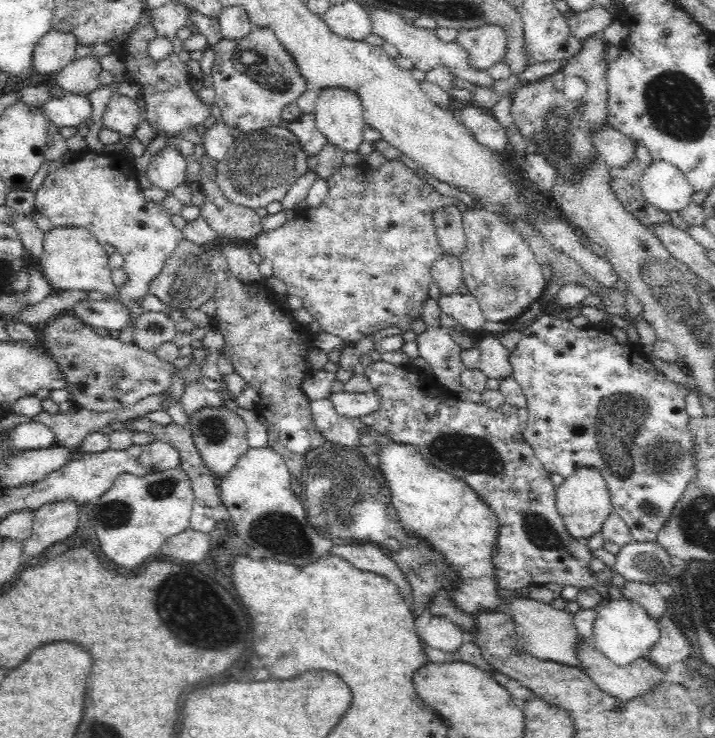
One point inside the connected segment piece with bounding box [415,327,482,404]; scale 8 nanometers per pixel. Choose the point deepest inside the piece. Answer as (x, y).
(435, 345)

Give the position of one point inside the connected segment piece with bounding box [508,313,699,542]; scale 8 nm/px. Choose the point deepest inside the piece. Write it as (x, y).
(592, 402)

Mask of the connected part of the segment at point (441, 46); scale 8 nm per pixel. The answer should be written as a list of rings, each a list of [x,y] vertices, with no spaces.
[[[372,8],[368,10],[372,19],[372,32],[397,48],[398,56],[406,57],[414,63],[416,70],[428,72],[432,68],[445,68],[455,78],[472,82],[481,87],[492,87],[496,84],[486,69],[474,69],[468,59],[468,51],[456,41],[444,42],[436,36],[436,31],[431,28],[414,27],[406,23],[405,19],[386,10]]]

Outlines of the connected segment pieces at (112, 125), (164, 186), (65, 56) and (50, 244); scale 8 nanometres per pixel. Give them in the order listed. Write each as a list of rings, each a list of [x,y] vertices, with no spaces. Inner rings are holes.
[[[114,94],[109,98],[103,112],[103,128],[116,132],[119,138],[130,138],[136,126],[144,119],[142,110],[130,97]]]
[[[166,146],[160,154],[151,158],[146,171],[146,180],[154,188],[160,188],[168,195],[174,188],[186,184],[186,157],[180,151]]]
[[[48,31],[34,47],[31,54],[31,72],[54,74],[60,72],[68,63],[75,60],[75,48],[78,46],[73,34]]]
[[[52,228],[43,240],[43,256],[36,266],[54,288],[77,290],[78,292],[100,292],[107,296],[119,295],[118,287],[112,282],[109,256],[96,237],[88,230],[74,228]]]

